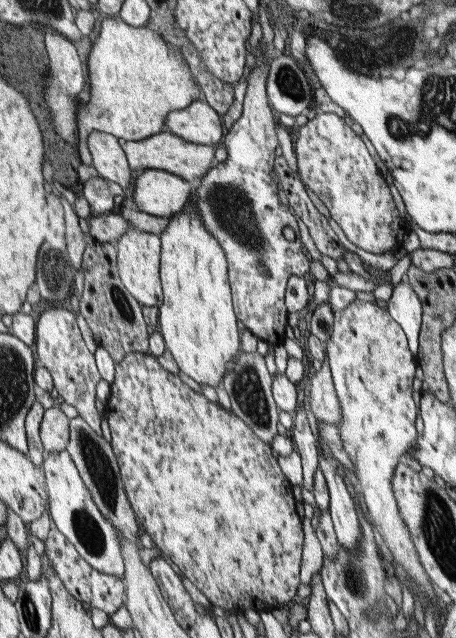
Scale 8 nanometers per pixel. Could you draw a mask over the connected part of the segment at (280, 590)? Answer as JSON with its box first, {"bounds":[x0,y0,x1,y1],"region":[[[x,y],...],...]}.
{"bounds":[105,353,303,613],"region":[[[127,353],[115,365],[115,379],[111,383],[111,393],[105,403],[105,419],[111,431],[111,447],[115,447],[115,455],[119,455],[119,473],[123,475],[123,483],[127,483],[127,499],[131,499],[131,507],[135,507],[135,515],[139,515],[139,525],[151,537],[151,541],[161,549],[171,563],[179,567],[183,577],[187,577],[207,599],[209,607],[221,607],[227,613],[237,613],[245,609],[253,611],[273,611],[275,607],[287,607],[297,601],[299,583],[299,559],[303,553],[303,525],[295,511],[295,501],[291,495],[291,483],[283,475],[283,467],[279,467],[279,455],[271,449],[271,443],[261,441],[249,425],[245,425],[235,413],[223,409],[219,403],[207,401],[201,393],[191,391],[177,375],[163,369],[157,357],[149,353]]]}

